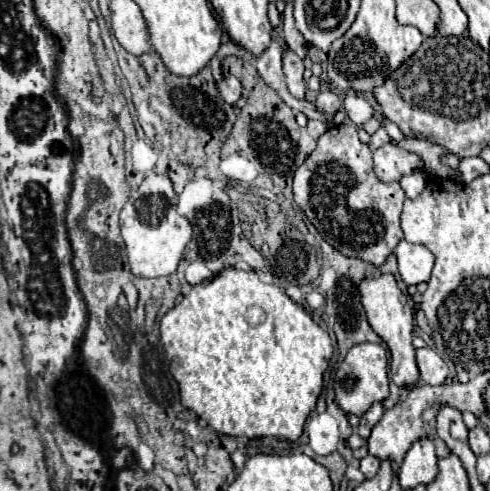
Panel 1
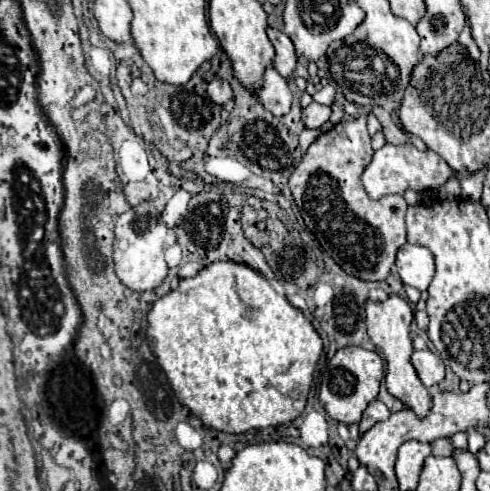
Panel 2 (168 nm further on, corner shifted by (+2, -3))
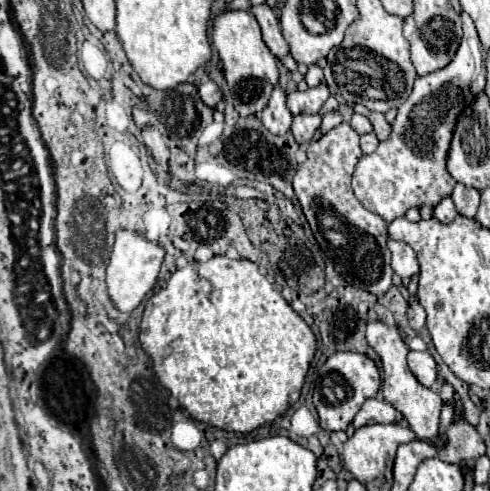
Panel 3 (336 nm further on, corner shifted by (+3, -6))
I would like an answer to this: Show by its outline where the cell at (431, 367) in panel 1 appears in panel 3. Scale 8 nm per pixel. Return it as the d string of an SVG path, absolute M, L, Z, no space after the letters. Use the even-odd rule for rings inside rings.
M408 352L408 368L412 370L412 374L416 376L416 380L424 386L432 386L438 378L438 370L436 370L436 362L432 358L432 354L426 352Z

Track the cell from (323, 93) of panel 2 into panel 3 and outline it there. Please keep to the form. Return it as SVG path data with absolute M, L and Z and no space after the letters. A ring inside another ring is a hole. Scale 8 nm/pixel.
M320 84L316 88L308 88L304 92L300 92L300 90L290 92L286 96L286 104L294 116L296 114L316 114L328 96L330 96L330 92L328 92L326 84Z

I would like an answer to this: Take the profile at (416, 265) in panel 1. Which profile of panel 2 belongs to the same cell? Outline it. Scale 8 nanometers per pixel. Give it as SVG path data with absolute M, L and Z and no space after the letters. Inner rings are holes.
M405 243L397 251L397 273L405 285L425 291L435 275L435 259L429 249Z

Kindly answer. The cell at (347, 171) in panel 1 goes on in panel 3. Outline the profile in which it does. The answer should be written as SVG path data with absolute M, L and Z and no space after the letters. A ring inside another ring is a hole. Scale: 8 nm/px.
M342 122L318 140L310 142L306 150L308 160L296 170L294 176L294 192L314 232L314 238L332 260L336 272L352 286L374 296L384 296L392 286L394 276L390 266L390 250L386 246L388 222L378 214L368 212L356 200L350 188L354 166L362 156L358 140L360 136L350 128L350 124Z

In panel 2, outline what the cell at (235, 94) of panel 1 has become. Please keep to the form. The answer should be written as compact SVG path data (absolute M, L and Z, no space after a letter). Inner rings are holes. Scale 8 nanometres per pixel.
M215 79L215 81L211 81L209 87L207 87L207 93L209 93L211 101L217 103L217 105L225 105L227 101L233 99L231 85L229 85L227 81L223 81L223 79Z

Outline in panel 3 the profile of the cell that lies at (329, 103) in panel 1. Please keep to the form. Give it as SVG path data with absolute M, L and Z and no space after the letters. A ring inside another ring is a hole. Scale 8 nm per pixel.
M308 114L294 116L292 128L290 128L292 134L294 134L294 140L296 140L298 144L308 144L308 142L312 142L314 132L320 128L320 122L322 122L320 114L312 114L312 116L308 116Z

